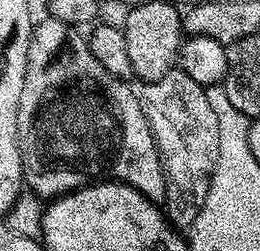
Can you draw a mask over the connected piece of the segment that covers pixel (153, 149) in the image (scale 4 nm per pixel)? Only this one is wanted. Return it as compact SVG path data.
M46 16L45 21L38 20L33 26L31 43L27 51L27 75L23 79L23 95L19 95L19 111L17 112L17 142L21 152L21 176L28 192L42 199L61 197L64 193L74 193L84 185L91 185L98 181L122 181L124 185L135 187L143 196L152 201L161 203L165 200L165 168L161 165L161 156L153 138L151 127L143 115L140 96L132 89L134 86L128 81L121 81L111 71L91 55L91 47L84 36L81 37L76 28L67 23L59 23L59 19Z

